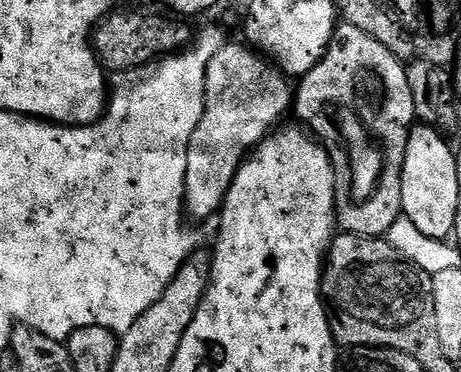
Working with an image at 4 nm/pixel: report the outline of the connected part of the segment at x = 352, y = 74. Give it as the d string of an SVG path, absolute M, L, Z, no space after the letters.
M345 22L339 23L335 27L328 50L308 70L307 78L310 79L310 108L314 118L306 118L314 129L310 133L327 152L330 153L330 161L341 171L351 169L348 149L343 141L343 137L336 123L336 116L329 110L333 104L338 104L341 100L346 100L354 92L354 87L358 84L358 79L365 72L371 72L378 79L378 84L382 87L382 106L380 106L380 116L398 116L398 112L406 112L406 116L416 117L416 102L412 102L412 90L408 87L408 74L406 64L398 59L388 46L380 46L372 34L364 34L364 30L359 30L357 26L352 26Z

